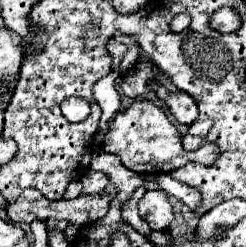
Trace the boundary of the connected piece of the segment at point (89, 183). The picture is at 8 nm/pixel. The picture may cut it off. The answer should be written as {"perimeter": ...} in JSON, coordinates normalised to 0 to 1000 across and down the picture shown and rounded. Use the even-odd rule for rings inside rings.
{"perimeter":[[[350,692],[341,717],[333,717],[333,749],[341,749],[341,773],[333,789],[366,789],[366,781],[407,781],[431,765],[439,749],[439,717],[423,700],[390,700],[390,692]]]}

